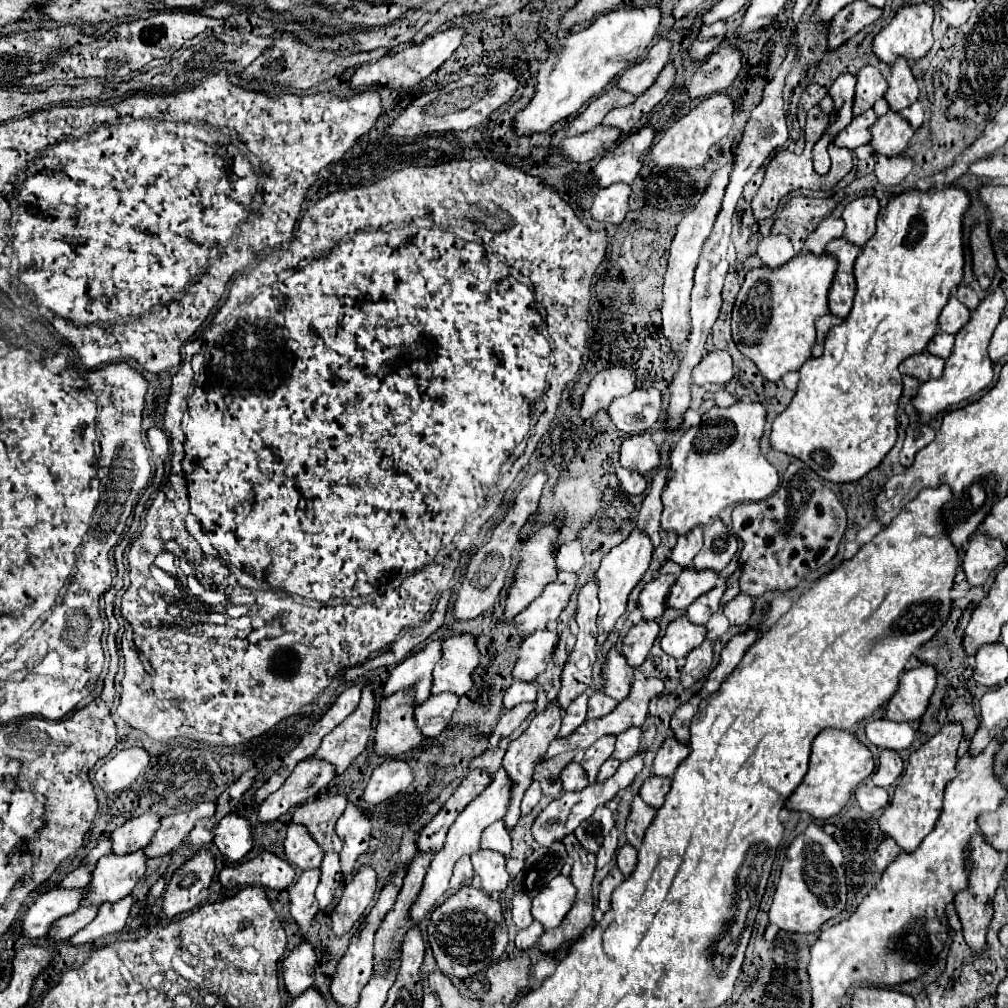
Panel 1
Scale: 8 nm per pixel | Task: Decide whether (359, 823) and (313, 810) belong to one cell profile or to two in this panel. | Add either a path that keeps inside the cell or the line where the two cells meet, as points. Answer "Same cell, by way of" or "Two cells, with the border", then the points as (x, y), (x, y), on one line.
Two cells, with the border (339, 853), (342, 850), (343, 843), (338, 835), (336, 835), (335, 824), (346, 810), (349, 802)

